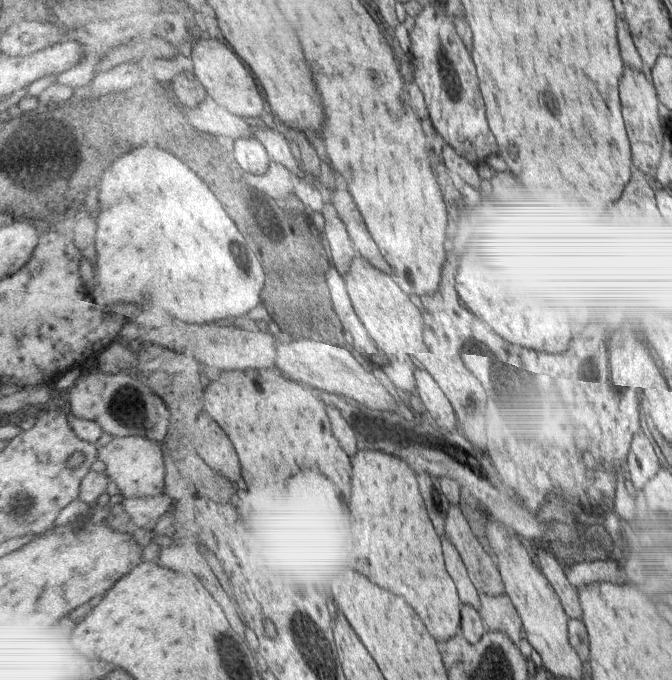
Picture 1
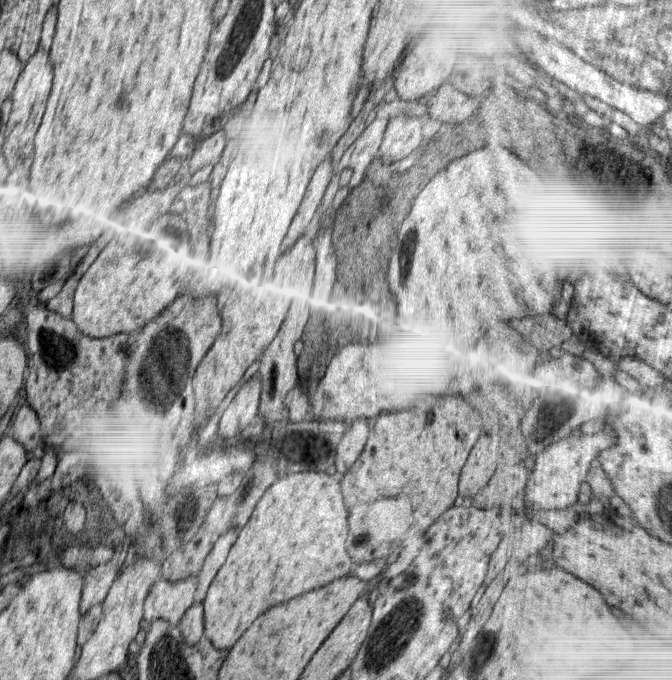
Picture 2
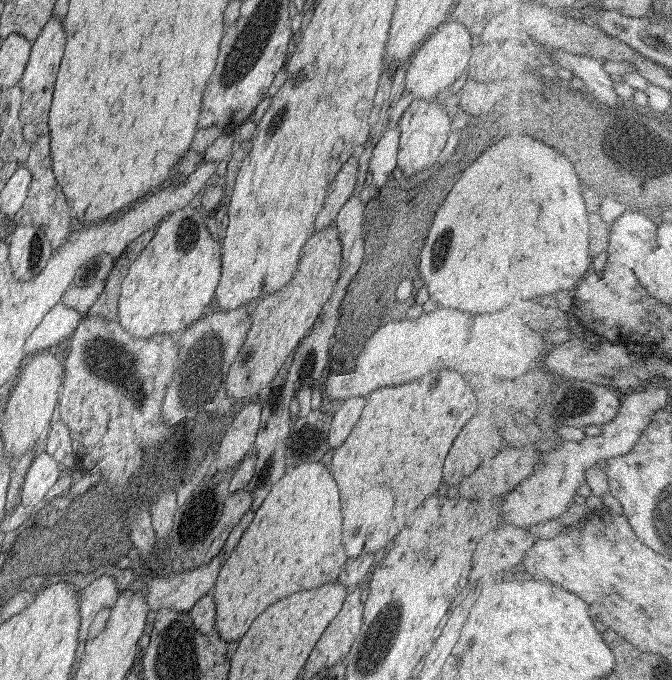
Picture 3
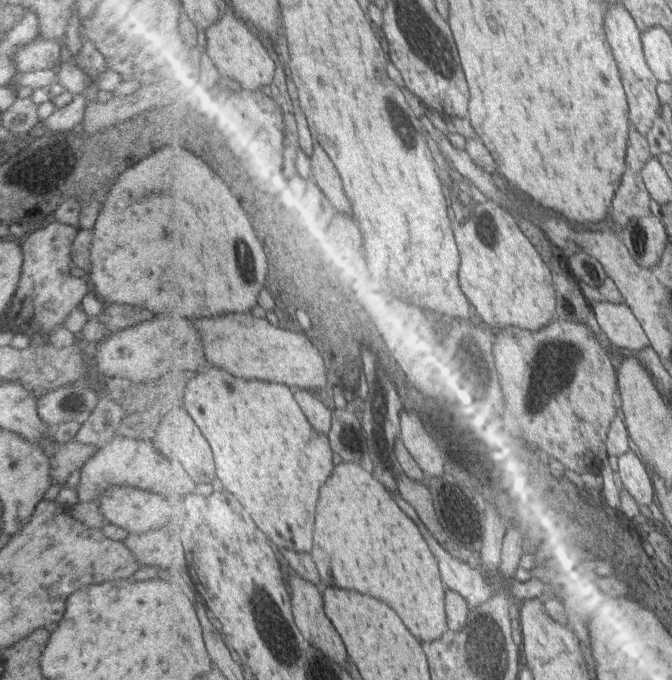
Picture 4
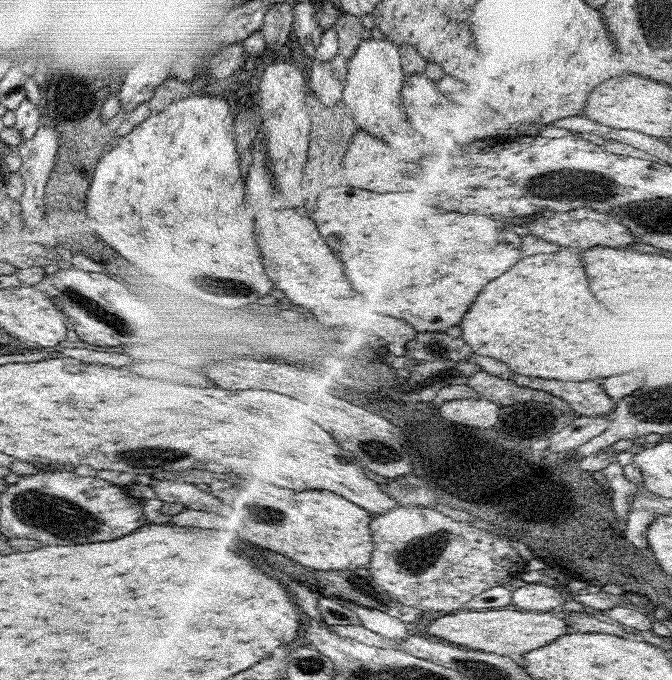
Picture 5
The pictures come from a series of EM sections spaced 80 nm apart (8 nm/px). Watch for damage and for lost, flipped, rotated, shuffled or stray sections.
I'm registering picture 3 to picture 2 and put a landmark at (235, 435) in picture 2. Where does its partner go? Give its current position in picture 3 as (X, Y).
(237, 447)

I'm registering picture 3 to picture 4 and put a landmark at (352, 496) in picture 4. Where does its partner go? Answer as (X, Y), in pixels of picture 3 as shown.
(310, 496)

